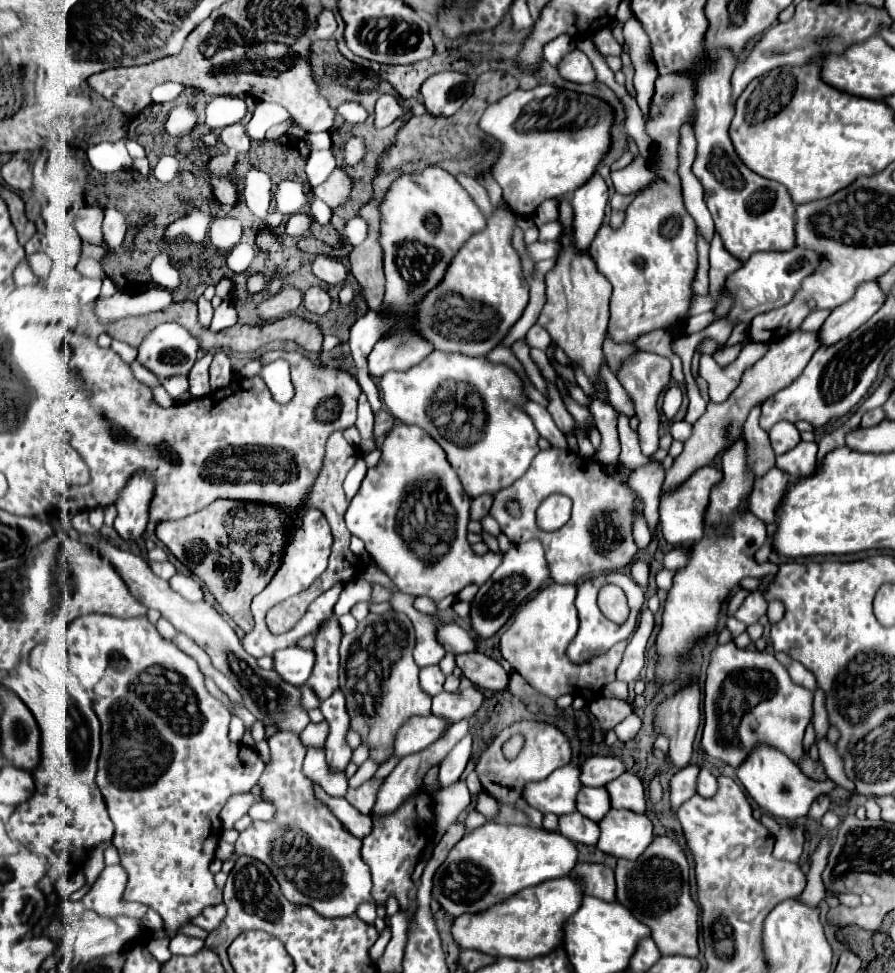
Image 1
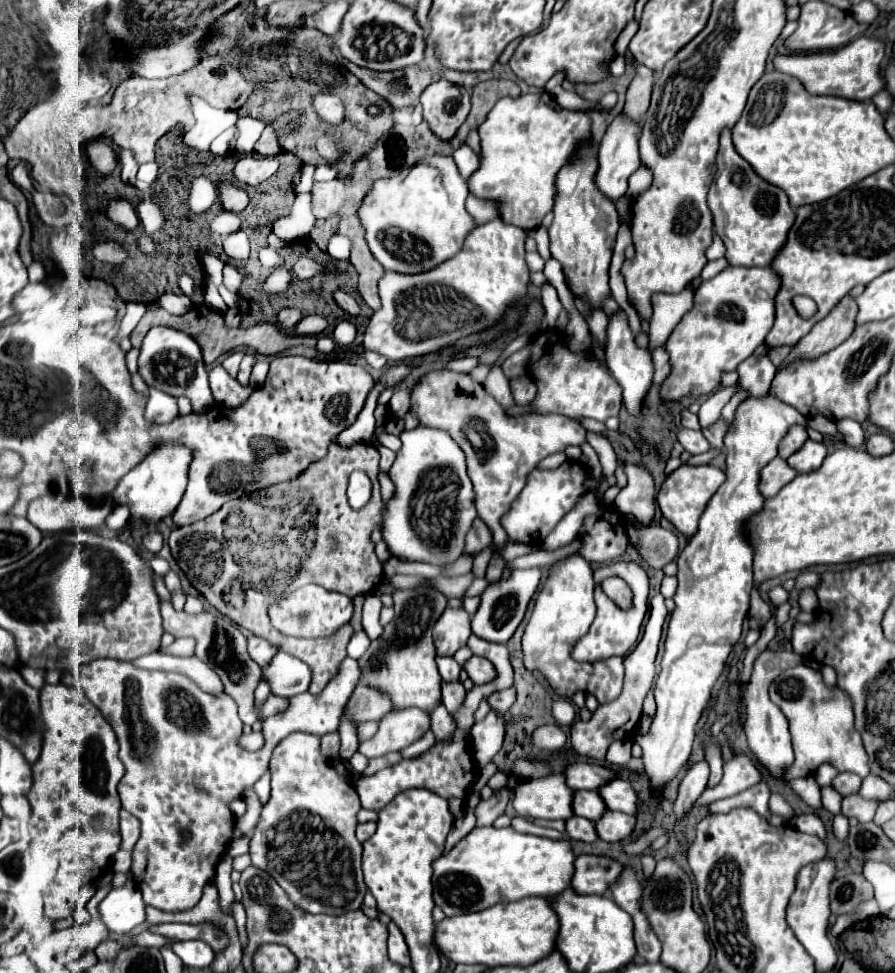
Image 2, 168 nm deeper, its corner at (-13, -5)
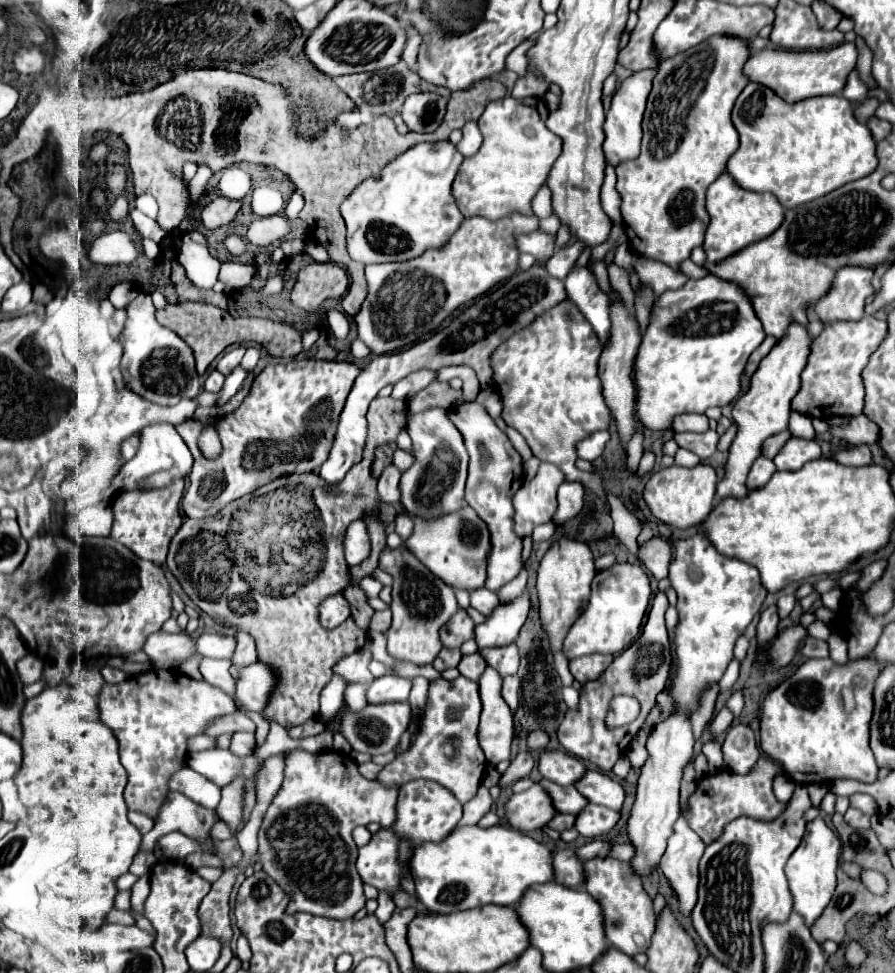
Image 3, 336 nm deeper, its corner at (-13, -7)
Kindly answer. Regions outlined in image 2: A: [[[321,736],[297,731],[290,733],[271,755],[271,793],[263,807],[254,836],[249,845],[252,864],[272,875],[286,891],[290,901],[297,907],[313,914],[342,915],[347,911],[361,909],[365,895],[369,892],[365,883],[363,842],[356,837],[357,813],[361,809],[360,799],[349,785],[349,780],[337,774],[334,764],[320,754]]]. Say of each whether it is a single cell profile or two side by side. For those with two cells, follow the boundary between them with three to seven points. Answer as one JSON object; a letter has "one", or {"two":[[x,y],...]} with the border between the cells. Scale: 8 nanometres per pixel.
{"A":"one"}

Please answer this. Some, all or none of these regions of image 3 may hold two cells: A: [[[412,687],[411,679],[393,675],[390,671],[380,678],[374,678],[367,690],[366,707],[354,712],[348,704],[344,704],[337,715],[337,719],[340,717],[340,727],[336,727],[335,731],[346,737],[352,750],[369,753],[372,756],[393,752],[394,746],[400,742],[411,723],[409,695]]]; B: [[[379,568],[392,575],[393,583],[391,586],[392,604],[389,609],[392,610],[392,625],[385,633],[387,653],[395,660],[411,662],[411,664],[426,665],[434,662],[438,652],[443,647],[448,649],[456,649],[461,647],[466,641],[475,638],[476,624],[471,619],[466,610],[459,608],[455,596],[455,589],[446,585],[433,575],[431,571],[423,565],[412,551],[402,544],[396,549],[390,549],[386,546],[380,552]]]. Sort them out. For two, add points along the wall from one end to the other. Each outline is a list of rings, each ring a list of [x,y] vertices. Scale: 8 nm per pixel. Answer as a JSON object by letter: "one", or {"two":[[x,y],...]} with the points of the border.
{"A":{"two":[[408,702],[388,701],[367,704]]},"B":{"two":[[459,608],[438,630],[438,638],[443,646]]}}

